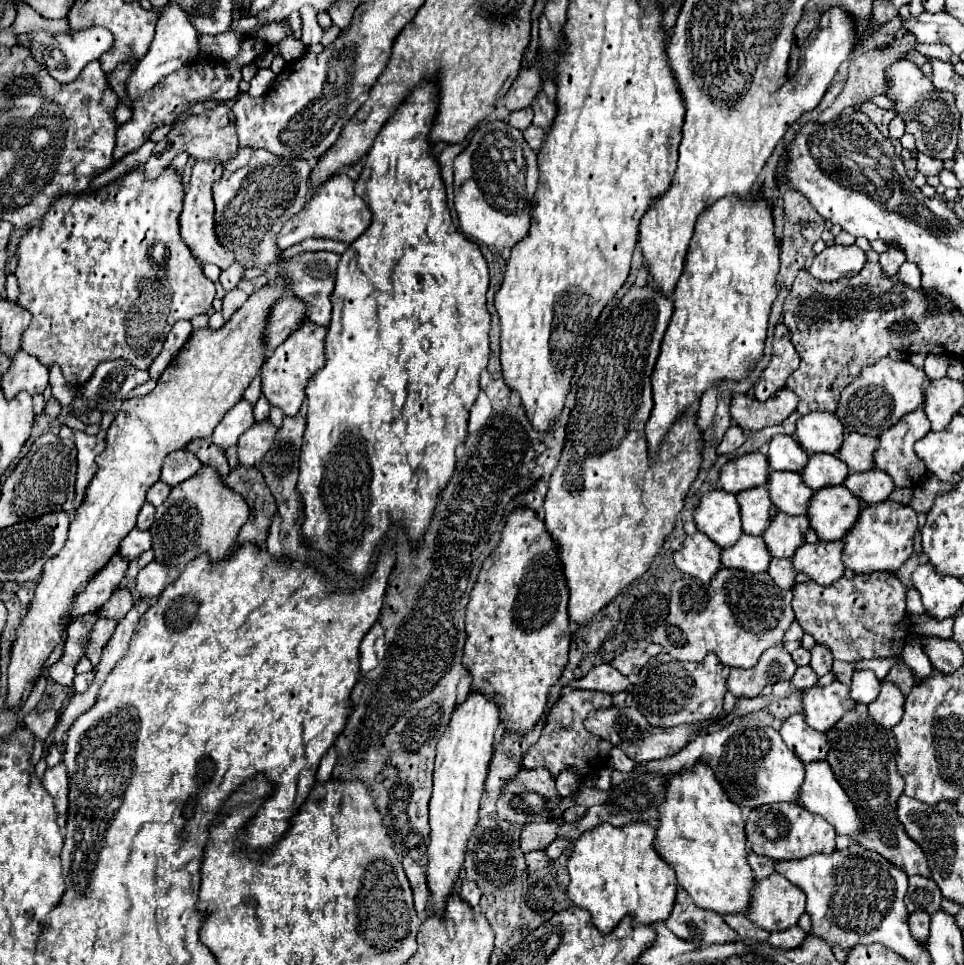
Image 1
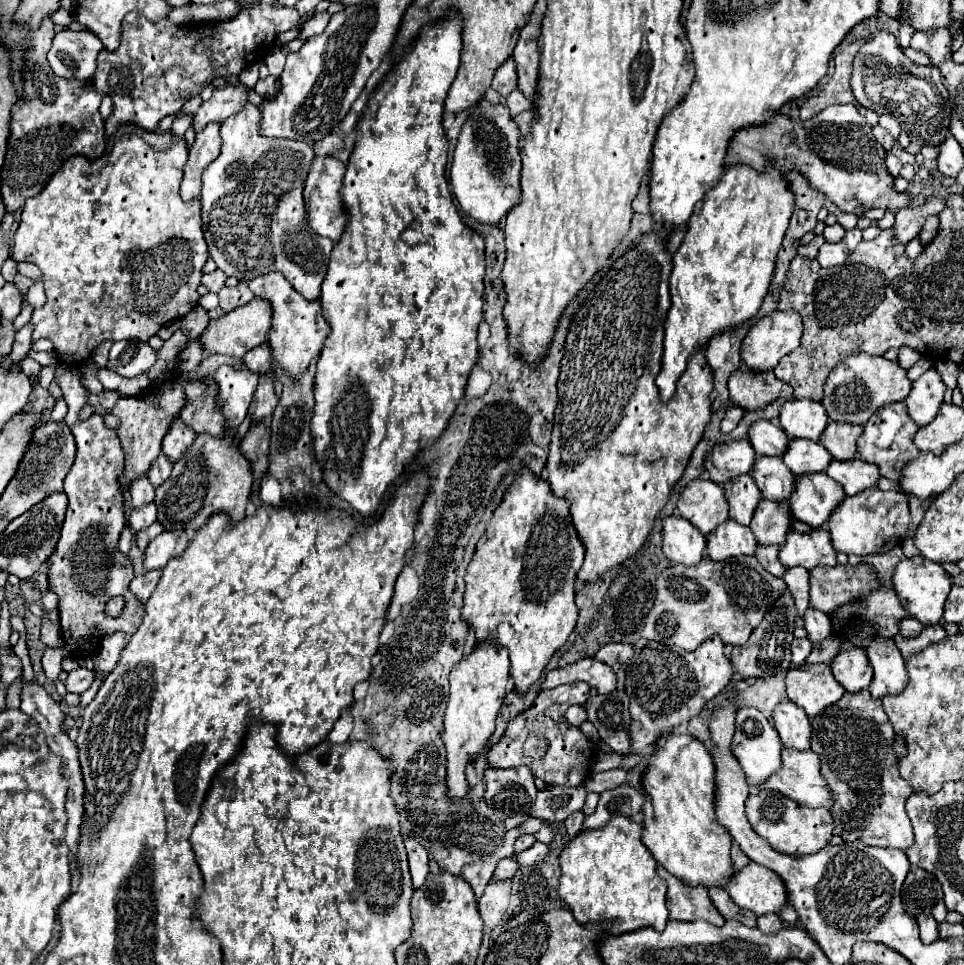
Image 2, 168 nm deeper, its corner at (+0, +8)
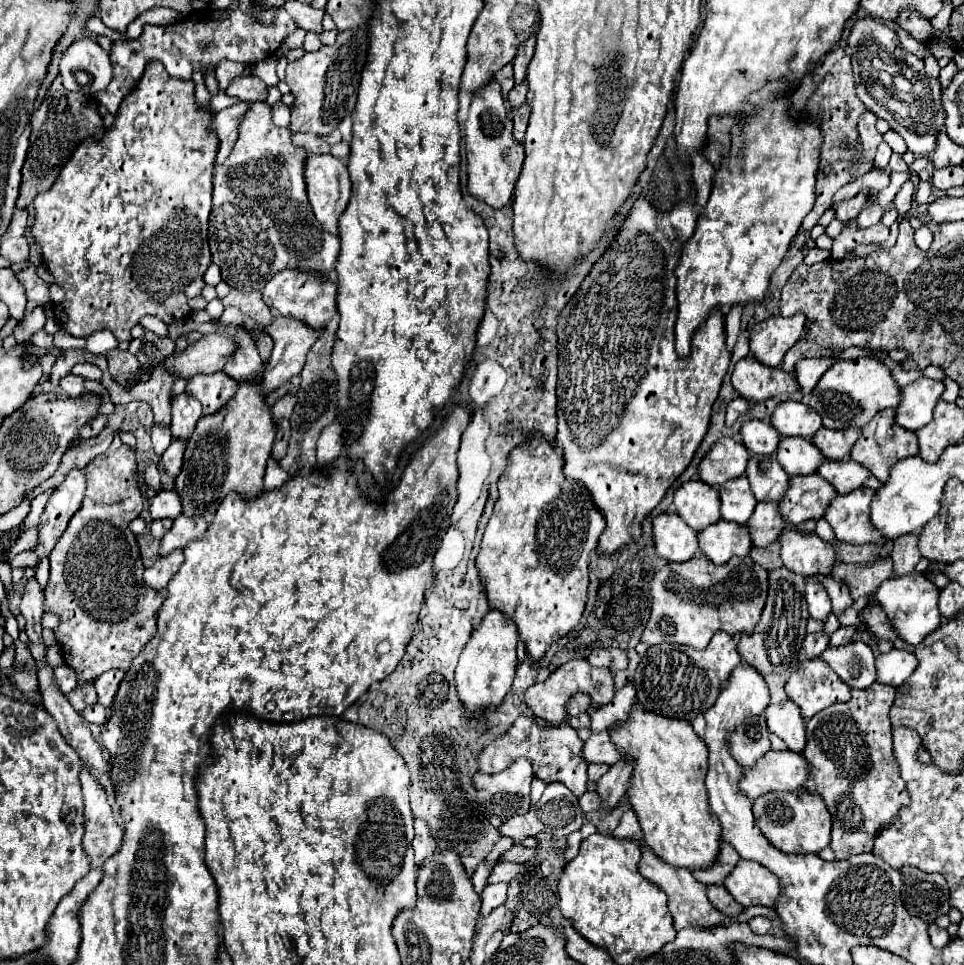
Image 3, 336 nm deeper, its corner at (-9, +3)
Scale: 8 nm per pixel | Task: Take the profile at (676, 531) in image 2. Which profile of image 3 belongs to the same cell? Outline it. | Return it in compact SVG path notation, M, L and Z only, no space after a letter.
M661 513L653 519L655 553L667 561L689 561L699 555L697 533L677 515Z

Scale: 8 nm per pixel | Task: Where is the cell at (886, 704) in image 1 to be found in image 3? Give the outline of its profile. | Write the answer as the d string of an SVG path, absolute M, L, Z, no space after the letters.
M891 649L889 653L879 653L877 655L877 681L883 683L883 685L901 685L917 667L917 659L911 651L905 651L905 649Z

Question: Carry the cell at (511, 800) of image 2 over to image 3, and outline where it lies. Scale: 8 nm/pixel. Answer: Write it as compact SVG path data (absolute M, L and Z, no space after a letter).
M519 757L517 761L513 761L513 765L509 765L509 769L497 773L497 775L487 775L477 771L473 775L473 787L477 789L477 803L487 809L487 819L493 827L499 827L505 819L513 817L513 815L525 815L529 811L529 785L533 779L533 771L529 765L529 759Z

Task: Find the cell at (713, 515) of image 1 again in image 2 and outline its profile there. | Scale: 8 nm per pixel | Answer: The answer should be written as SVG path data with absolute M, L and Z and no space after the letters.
M692 480L680 494L678 510L702 534L710 534L718 524L730 520L724 490L712 480Z

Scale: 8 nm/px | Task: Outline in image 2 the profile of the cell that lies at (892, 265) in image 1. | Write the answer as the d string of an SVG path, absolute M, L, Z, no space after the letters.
M932 198L916 208L904 208L896 214L896 222L892 226L892 236L896 244L906 244L908 240L918 236L918 230L922 228L922 220L932 214L940 214L944 208L944 202L940 198Z

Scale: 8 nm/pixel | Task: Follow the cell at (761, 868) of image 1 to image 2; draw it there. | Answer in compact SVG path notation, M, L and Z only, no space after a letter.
M732 844L732 862L734 862L734 870L736 870L736 872L750 862L748 856L744 856L744 852L740 850L738 844Z

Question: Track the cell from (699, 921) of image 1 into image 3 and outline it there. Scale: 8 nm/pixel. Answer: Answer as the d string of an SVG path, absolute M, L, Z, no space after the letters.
M637 841L641 845L641 861L639 861L639 873L653 885L657 885L667 895L667 907L673 915L675 929L685 927L713 927L713 925L729 925L731 919L723 913L719 913L705 895L705 885L699 883L689 869L673 869L673 865L665 865L649 847L643 845L643 841Z

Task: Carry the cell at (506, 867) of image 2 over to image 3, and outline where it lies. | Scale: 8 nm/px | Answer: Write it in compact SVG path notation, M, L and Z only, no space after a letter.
M495 883L495 885L489 885L483 889L481 893L481 917L489 915L493 909L497 909L499 905L503 905L507 899L507 883Z

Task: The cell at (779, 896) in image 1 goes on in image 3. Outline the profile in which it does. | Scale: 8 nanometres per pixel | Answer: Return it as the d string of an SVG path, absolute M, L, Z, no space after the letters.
M747 859L739 861L737 869L727 875L723 885L743 907L771 907L779 897L779 879L763 865Z

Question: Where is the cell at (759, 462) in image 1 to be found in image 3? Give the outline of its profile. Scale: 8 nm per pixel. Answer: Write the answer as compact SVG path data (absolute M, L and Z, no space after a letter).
M721 437L701 459L697 475L711 487L717 487L729 479L735 479L745 473L749 453L745 445L731 437Z

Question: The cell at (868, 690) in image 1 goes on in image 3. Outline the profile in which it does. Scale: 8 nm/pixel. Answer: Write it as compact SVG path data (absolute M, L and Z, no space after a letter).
M861 639L851 641L843 647L827 647L821 653L821 659L845 681L849 687L867 689L877 679L875 655L867 643Z

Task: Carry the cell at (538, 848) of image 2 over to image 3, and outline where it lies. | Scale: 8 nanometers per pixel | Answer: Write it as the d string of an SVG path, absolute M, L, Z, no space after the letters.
M497 863L487 879L487 885L493 885L493 883L509 883L517 873L525 871L525 865L517 865L517 863Z

